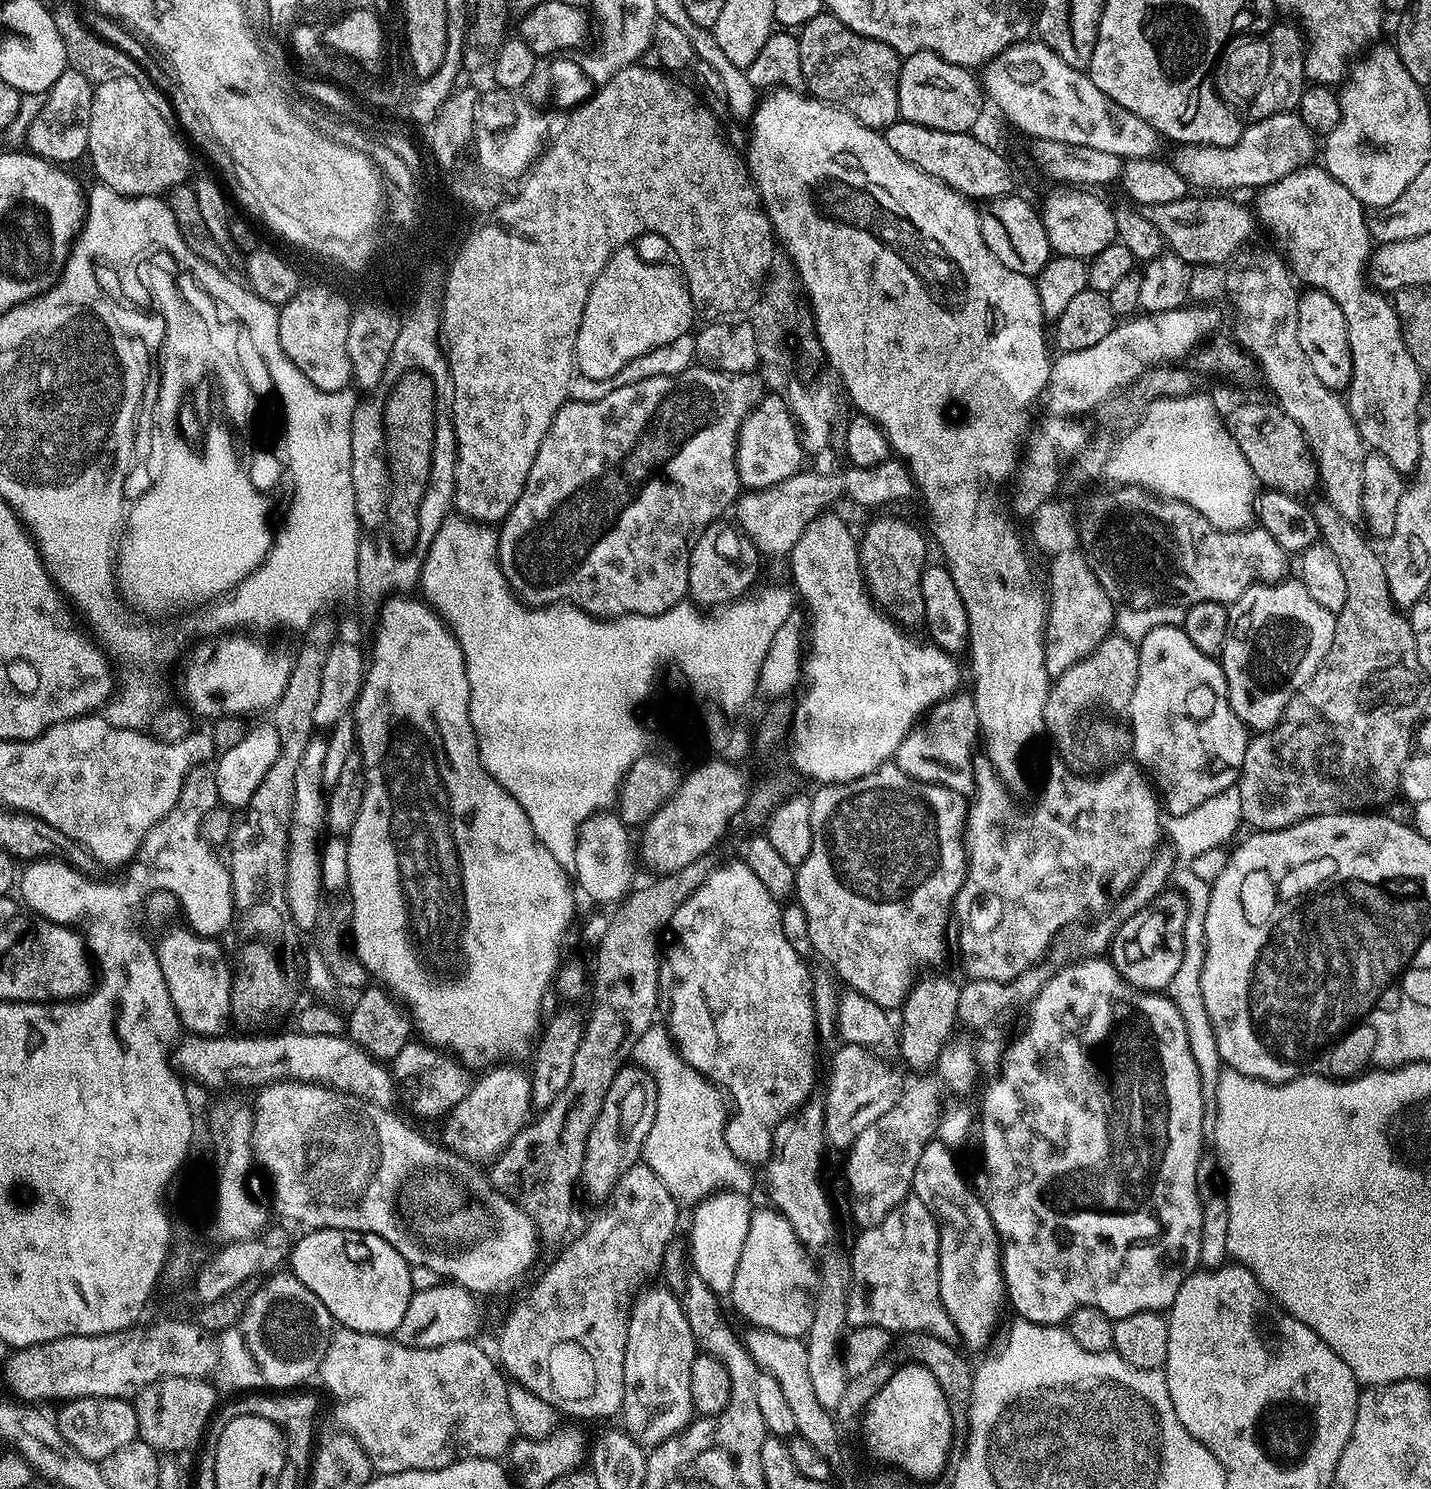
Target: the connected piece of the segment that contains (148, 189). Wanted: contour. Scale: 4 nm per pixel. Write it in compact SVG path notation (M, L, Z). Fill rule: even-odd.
M113 78L111 82L102 82L95 85L92 90L92 105L90 106L90 138L88 139L88 150L86 153L87 159L92 159L92 168L96 171L96 176L101 185L109 187L110 190L116 191L124 196L156 196L163 197L165 194L172 191L174 186L185 183L189 179L188 171L192 168L192 156L188 153L186 145L180 141L178 133L172 129L172 124L166 117L160 113L160 108L154 101L148 97L148 92L144 89L145 85L141 81L134 78Z

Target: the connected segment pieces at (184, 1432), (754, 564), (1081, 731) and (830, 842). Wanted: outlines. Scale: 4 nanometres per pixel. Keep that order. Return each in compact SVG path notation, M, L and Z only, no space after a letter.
M167 1376L146 1386L134 1397L138 1414L138 1436L160 1454L192 1450L201 1443L206 1425L217 1411L216 1392L204 1378Z
M717 522L701 532L690 554L688 596L700 606L721 606L741 599L760 572L762 553L735 523Z
M1110 634L1089 656L1051 681L1044 727L1047 735L1060 743L1059 755L1081 773L1099 774L1131 753L1130 717L1139 657L1139 647L1133 641Z
M889 762L876 772L852 780L848 784L830 784L815 789L812 796L810 822L812 823L812 845L810 854L796 868L795 899L806 910L812 951L833 964L835 975L844 980L849 989L860 992L871 1002L887 1010L899 1009L908 997L908 992L918 979L918 973L927 964L940 964L944 960L944 931L954 916L954 905L958 890L968 873L968 850L964 842L964 825L968 822L968 805L965 793L955 792L943 784L924 784L913 776L907 776L899 764Z

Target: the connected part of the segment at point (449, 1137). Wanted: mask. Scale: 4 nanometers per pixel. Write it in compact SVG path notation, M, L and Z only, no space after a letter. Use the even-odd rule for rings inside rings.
M506 1062L492 1066L483 1073L480 1081L473 1083L468 1092L450 1113L452 1125L445 1134L443 1143L453 1152L481 1166L487 1160L495 1161L507 1150L511 1140L530 1120L532 1107L532 1077L527 1071L515 1068L515 1063Z

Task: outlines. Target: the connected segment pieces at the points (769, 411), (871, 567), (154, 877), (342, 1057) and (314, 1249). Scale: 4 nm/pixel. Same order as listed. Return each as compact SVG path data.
M765 395L742 422L736 439L736 465L741 485L745 489L755 490L780 484L801 471L803 464L800 463L804 459L804 445L800 442L800 434L788 408L787 399L783 395Z
M880 516L877 520L869 519L867 523L863 525L862 531L864 531L864 537L861 535L858 540L858 547L860 550L860 567L864 569L864 578L868 585L868 593L872 595L872 599L876 601L877 605L883 611L887 612L897 624L901 626L912 626L908 624L918 624L918 626L924 624L924 599L922 598L922 574L924 573L926 565L929 563L930 557L928 557L928 544L925 533L915 528L908 520L903 520L900 516Z
M206 764L200 765L196 768L192 768L190 774L186 778L186 782L183 783L183 788L179 792L178 802L175 804L174 809L167 815L166 818L160 820L155 824L148 832L146 838L143 839L143 842L140 844L138 849L138 860L141 860L143 866L134 866L131 865L127 871L128 876L126 880L114 880L108 882L106 880L94 880L91 875L81 872L80 869L73 867L69 862L62 858L57 857L43 857L38 860L33 860L30 863L25 865L26 870L21 871L19 880L18 880L18 892L22 894L21 901L25 904L25 907L36 912L39 916L46 917L53 924L66 924L79 928L85 939L85 947L87 951L93 956L97 967L99 968L95 988L104 988L104 979L108 980L108 972L120 972L120 932L128 932L128 944L136 944L136 936L145 936L145 929L140 925L139 918L142 905L147 901L149 896L154 892L170 892L174 897L176 897L182 916L186 918L185 923L187 927L191 928L192 931L196 932L199 936L205 936L208 939L218 938L222 936L227 929L231 929L233 922L235 921L235 903L233 900L233 884L232 884L232 873L229 865L224 861L224 863L218 858L217 852L215 849L212 849L208 840L202 835L203 819L205 814L209 813L210 810L216 808L219 805L219 800L217 798L217 780L215 771Z
M299 1030L284 1032L281 1036L198 1036L188 1034L174 1049L174 1064L185 1077L197 1084L204 1084L210 1090L217 1090L223 1084L256 1084L267 1086L277 1080L301 1080L307 1084L322 1084L338 1092L347 1092L359 1100L368 1100L383 1108L391 1109L398 1100L398 1085L387 1063L372 1056L365 1048L360 1048L347 1035L306 1034Z
M318 1228L303 1233L300 1241L293 1243L290 1248L290 1271L330 1310L333 1321L337 1325L349 1328L355 1332L375 1332L377 1334L392 1334L402 1322L412 1300L412 1283L410 1274L412 1268L408 1261L382 1238L369 1232L347 1232L333 1228Z

